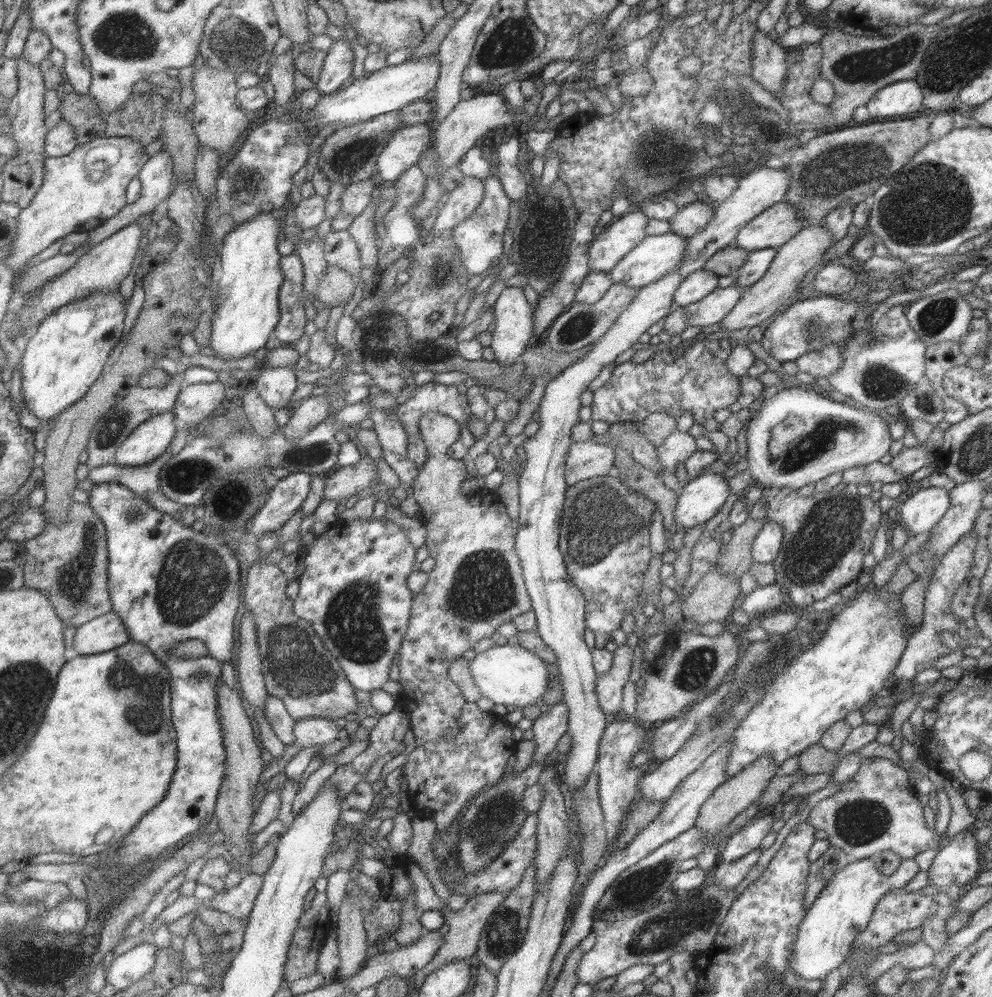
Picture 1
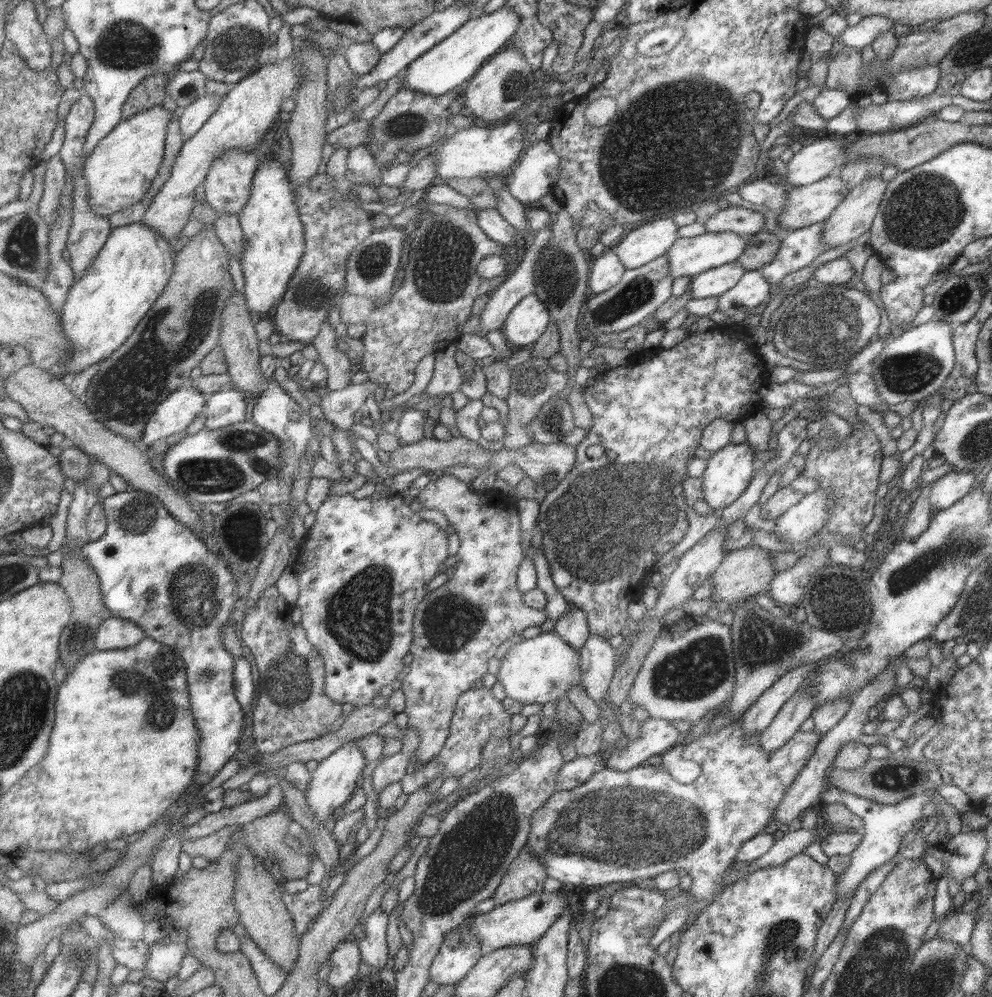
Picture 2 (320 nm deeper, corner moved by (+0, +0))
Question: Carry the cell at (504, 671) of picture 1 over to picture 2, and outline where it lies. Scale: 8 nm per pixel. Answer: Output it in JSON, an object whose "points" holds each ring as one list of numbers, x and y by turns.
{"points":[[553,631,540,632,537,636,522,639,513,645,500,660,498,675,495,676,507,697,524,704,555,703,566,698,570,686,581,684,578,651,572,649]]}

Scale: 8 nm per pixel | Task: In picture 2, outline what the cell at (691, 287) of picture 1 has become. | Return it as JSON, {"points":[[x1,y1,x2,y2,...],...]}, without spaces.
{"points":[[737,261,722,264,715,268,696,274,689,281,692,298,718,297,721,293,735,286,743,276,744,268]]}

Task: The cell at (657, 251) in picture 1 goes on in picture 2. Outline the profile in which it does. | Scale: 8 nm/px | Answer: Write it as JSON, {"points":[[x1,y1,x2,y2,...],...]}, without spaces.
{"points":[[705,232,695,237,679,236,663,255,668,258,670,277,693,277,706,270,737,260,745,250,746,241,747,238,730,232]]}

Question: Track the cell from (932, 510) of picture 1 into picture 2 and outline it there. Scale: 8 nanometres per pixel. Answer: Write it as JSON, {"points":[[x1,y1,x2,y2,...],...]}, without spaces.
{"points":[[950,471,931,484,929,502,933,512,946,509,969,492,975,483,974,472]]}

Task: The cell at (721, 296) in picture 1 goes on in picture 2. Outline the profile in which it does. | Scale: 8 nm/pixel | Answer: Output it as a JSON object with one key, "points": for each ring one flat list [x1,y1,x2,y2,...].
{"points":[[758,270,744,271,735,286,718,296,716,310,738,322,767,298,769,288,770,284]]}

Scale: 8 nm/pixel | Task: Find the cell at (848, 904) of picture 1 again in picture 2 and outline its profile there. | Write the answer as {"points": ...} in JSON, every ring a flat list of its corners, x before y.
{"points":[[828,784,821,799,825,805,832,804,833,802,841,802,849,812,861,819,863,823,863,834,861,835,861,842,857,849,849,855,849,867,843,872,842,875,837,877,836,900,841,897,851,898,854,895,854,890,861,884,861,880,873,872,875,868,879,868,883,862,891,860,897,852,897,846,906,832,916,829,920,826,927,817,922,816,923,807,931,801,934,789,920,790,917,794,903,798,900,802,891,805,883,805,873,803,871,800,855,797,843,790,835,788,833,785]]}

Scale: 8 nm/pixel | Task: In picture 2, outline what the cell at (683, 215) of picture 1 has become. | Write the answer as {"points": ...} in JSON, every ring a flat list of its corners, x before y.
{"points":[[737,205,723,207,707,222,703,222,706,232,730,232,742,237,751,237,764,230,763,214]]}

